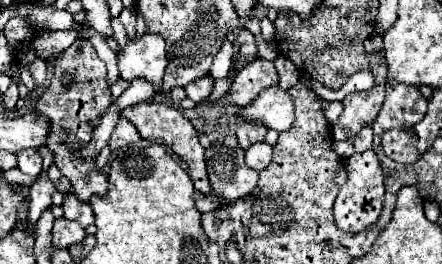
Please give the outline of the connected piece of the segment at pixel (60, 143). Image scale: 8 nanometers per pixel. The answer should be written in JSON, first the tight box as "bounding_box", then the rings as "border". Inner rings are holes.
{"bounding_box":[35,38,113,202],"border":[[[77,38],[55,58],[51,82],[35,102],[35,112],[43,112],[43,116],[47,116],[47,122],[51,124],[45,146],[53,152],[55,166],[59,168],[59,172],[63,172],[63,176],[69,178],[75,196],[79,196],[79,200],[83,202],[87,202],[93,194],[107,194],[107,174],[97,168],[95,160],[79,160],[79,148],[91,142],[93,130],[97,128],[111,100],[113,98],[107,84],[107,68],[103,60],[99,60],[95,48],[87,40]],[[67,76],[73,76],[73,82],[69,86],[63,84]]]}

